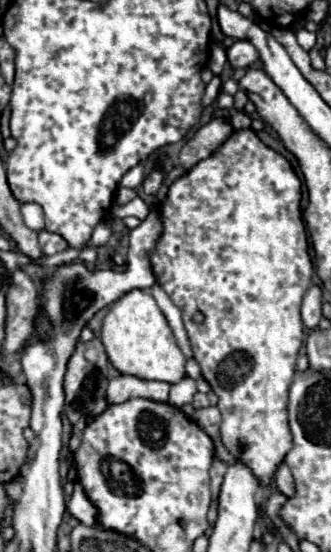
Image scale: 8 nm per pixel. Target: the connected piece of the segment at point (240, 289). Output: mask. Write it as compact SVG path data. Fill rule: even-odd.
M238 129L208 159L202 159L170 185L166 201L158 207L162 235L150 251L156 281L182 311L194 359L220 399L222 441L264 485L270 483L274 467L284 461L292 443L286 411L288 389L304 339L300 305L314 273L300 199L302 183L288 159L264 145L252 129ZM194 311L204 313L202 325L192 321Z

